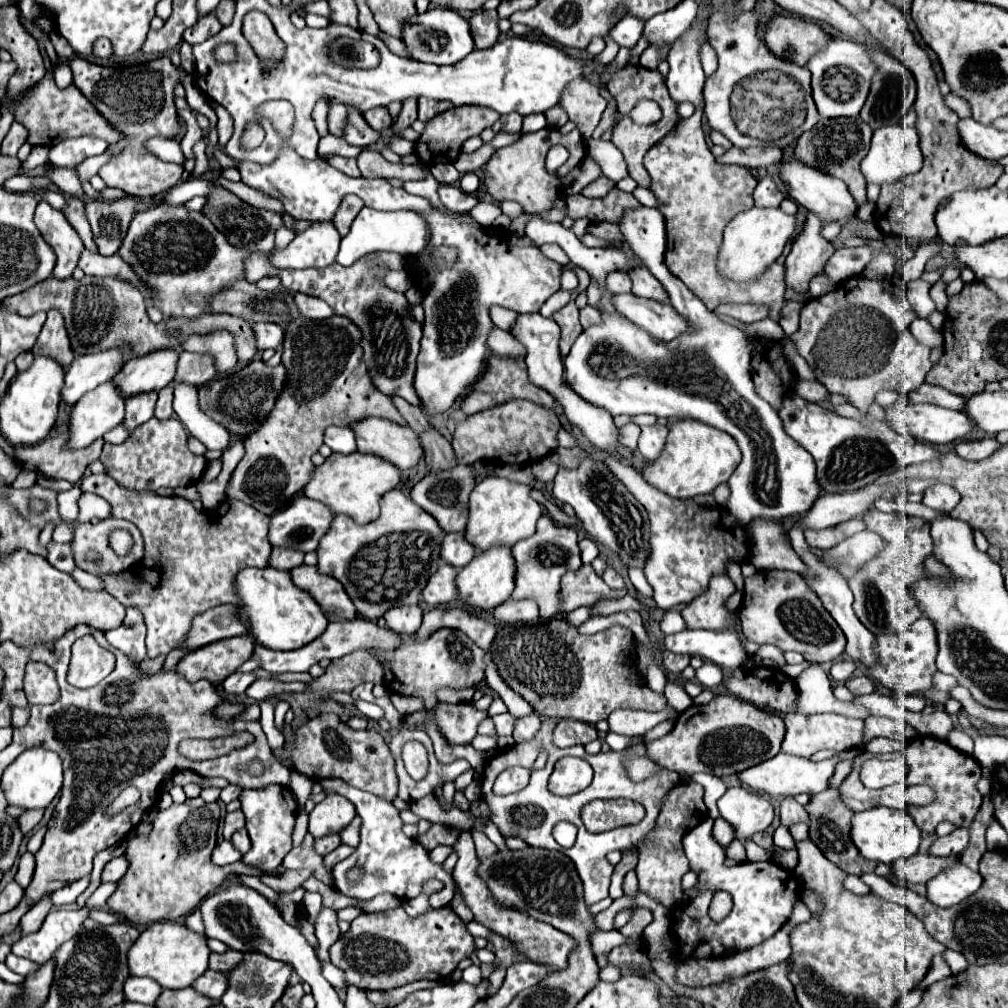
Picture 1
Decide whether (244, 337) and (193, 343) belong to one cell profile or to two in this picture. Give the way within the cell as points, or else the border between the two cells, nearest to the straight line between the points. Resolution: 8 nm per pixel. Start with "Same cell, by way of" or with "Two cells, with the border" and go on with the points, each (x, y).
Two cells, with the border (217, 330), (222, 329), (233, 333), (233, 335), (235, 336), (235, 347), (237, 350), (238, 360)

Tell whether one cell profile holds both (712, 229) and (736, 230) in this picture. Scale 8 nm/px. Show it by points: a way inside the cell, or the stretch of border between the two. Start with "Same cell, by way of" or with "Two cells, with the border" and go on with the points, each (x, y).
Two cells, with the border (754, 206), (751, 207), (751, 209), (747, 209), (746, 211), (739, 213), (725, 227), (722, 245), (720, 246), (718, 254), (718, 269)

